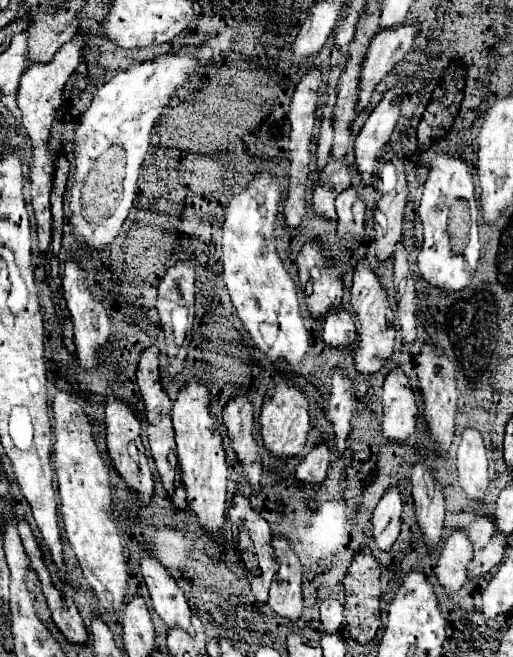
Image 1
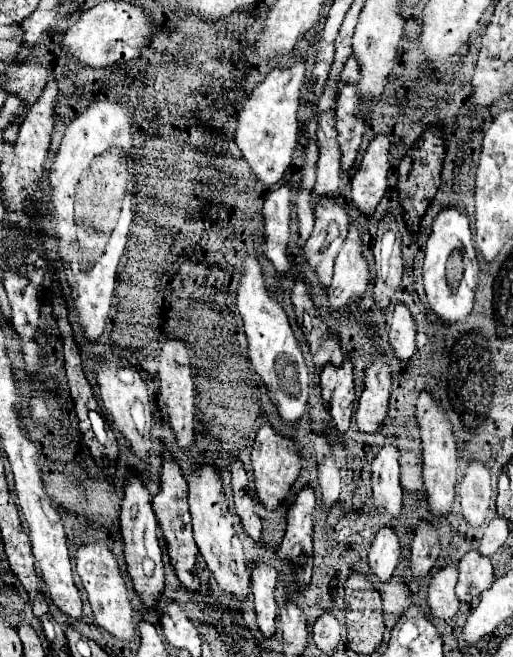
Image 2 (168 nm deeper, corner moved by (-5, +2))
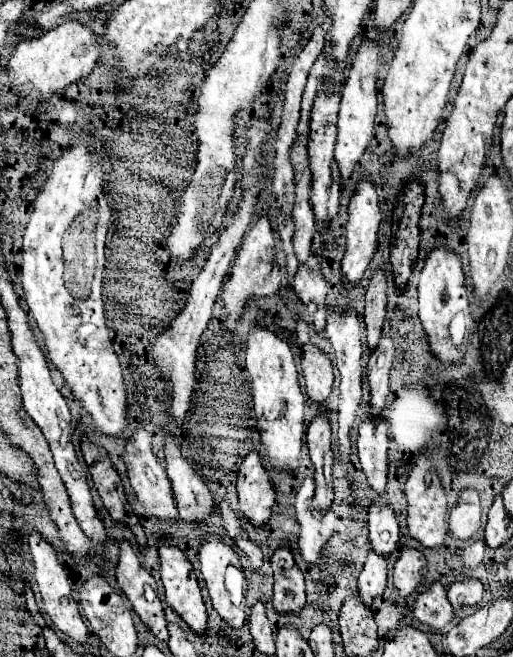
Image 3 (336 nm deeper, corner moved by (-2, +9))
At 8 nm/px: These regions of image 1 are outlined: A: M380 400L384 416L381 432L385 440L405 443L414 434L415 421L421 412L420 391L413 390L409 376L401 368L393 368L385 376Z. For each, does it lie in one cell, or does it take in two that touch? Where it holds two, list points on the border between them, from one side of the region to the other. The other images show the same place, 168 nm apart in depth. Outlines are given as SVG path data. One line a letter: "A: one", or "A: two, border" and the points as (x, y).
A: one

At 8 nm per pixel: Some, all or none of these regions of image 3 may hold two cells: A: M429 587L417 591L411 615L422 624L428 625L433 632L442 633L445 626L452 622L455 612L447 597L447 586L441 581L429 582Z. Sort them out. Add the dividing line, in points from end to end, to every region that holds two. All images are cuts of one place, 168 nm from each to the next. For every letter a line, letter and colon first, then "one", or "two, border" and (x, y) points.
A: one

